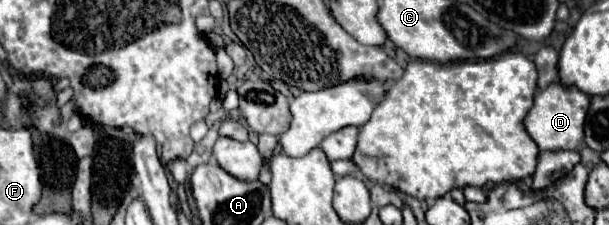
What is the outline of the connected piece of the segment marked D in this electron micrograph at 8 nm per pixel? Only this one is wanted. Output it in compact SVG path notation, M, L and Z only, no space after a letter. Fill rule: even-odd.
M551 84L549 88L535 94L533 108L527 112L523 124L533 142L541 152L545 150L577 150L583 142L583 122L589 108L589 96L577 88L565 88L561 84Z

